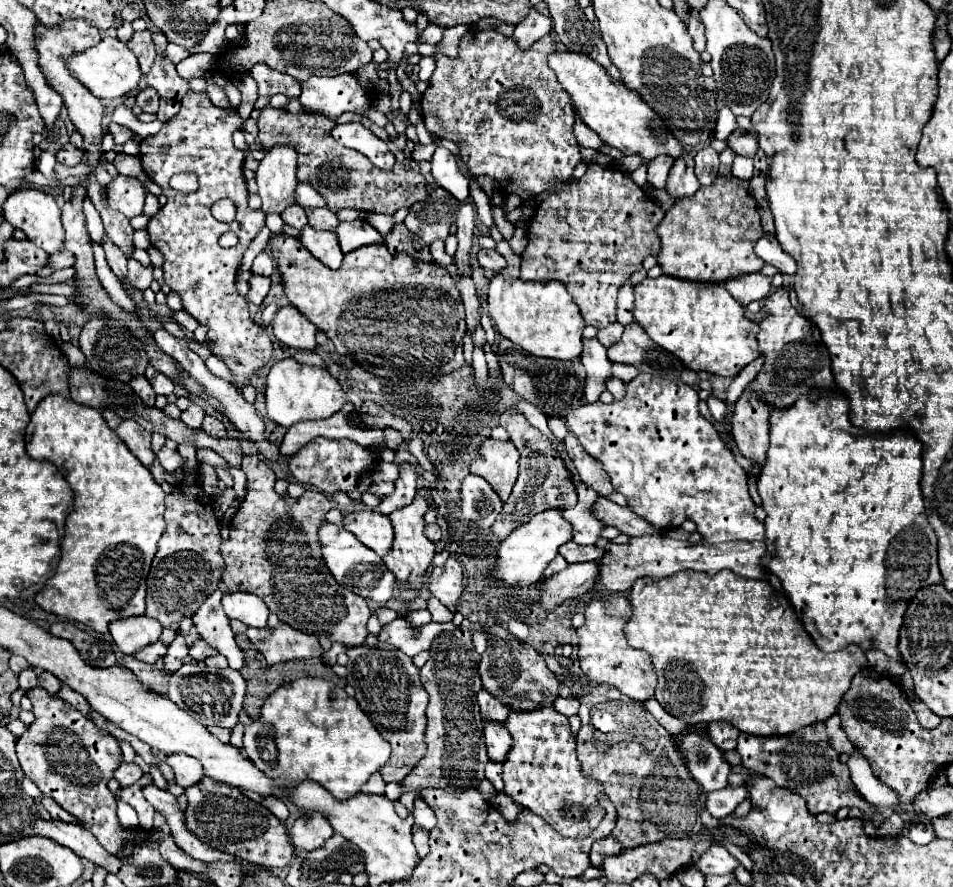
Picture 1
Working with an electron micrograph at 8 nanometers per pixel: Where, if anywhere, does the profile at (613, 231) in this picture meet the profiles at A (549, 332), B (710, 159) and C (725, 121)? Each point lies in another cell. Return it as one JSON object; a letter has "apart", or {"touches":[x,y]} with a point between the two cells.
{"A":{"touches":[566,290]},"B":"apart","C":"apart"}

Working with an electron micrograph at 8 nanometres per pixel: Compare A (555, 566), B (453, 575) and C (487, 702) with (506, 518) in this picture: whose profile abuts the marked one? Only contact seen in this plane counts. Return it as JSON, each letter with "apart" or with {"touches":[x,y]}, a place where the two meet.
{"A":"apart","B":"apart","C":"apart"}

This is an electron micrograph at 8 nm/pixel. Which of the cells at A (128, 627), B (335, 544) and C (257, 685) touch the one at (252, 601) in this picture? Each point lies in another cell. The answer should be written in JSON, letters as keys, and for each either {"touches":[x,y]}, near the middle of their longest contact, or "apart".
{"A":"apart","B":"apart","C":"apart"}

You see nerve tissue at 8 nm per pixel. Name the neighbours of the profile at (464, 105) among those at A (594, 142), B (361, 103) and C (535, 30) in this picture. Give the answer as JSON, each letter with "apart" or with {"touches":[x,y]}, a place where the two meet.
{"A":{"touches":[574,133]},"B":"apart","C":{"touches":[531,46]}}

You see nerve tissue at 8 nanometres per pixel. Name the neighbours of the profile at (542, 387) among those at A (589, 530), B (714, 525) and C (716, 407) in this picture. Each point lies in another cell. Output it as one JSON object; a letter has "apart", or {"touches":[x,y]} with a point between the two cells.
{"A":"apart","B":{"touches":[573,410]},"C":"apart"}

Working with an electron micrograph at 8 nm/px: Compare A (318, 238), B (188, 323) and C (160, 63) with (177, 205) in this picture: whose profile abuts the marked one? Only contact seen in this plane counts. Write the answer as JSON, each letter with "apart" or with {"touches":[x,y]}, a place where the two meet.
{"A":"apart","B":{"touches":[192,315]},"C":{"touches":[179,108]}}

